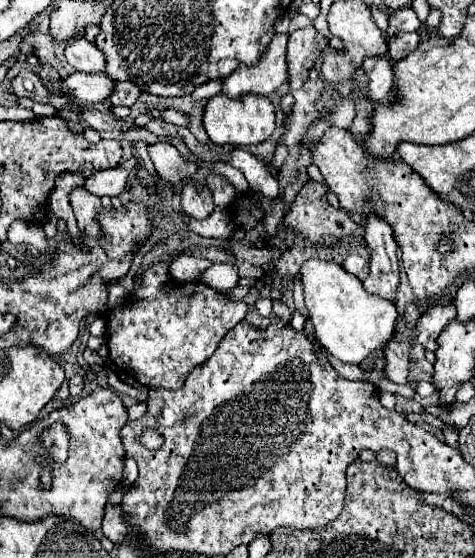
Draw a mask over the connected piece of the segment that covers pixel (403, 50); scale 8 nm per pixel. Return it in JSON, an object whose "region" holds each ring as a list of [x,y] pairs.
{"region":[[[396,33],[390,39],[390,59],[400,61],[420,45],[420,35],[418,33]]]}

